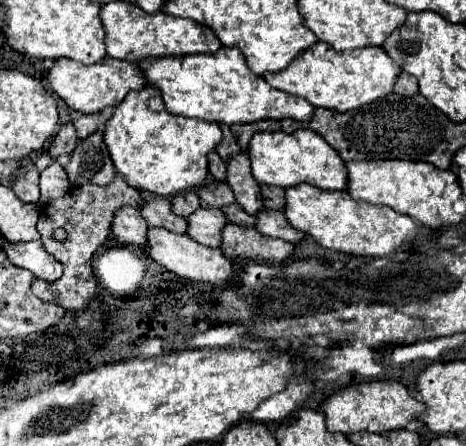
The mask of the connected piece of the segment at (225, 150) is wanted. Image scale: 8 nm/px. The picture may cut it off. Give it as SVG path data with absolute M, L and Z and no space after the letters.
M221 126L221 130L223 130L223 138L221 138L221 144L217 144L217 154L223 158L223 160L227 160L227 156L231 156L233 152L239 152L239 144L237 144L237 140L235 140L235 136L233 136L233 132L229 130L229 126Z

